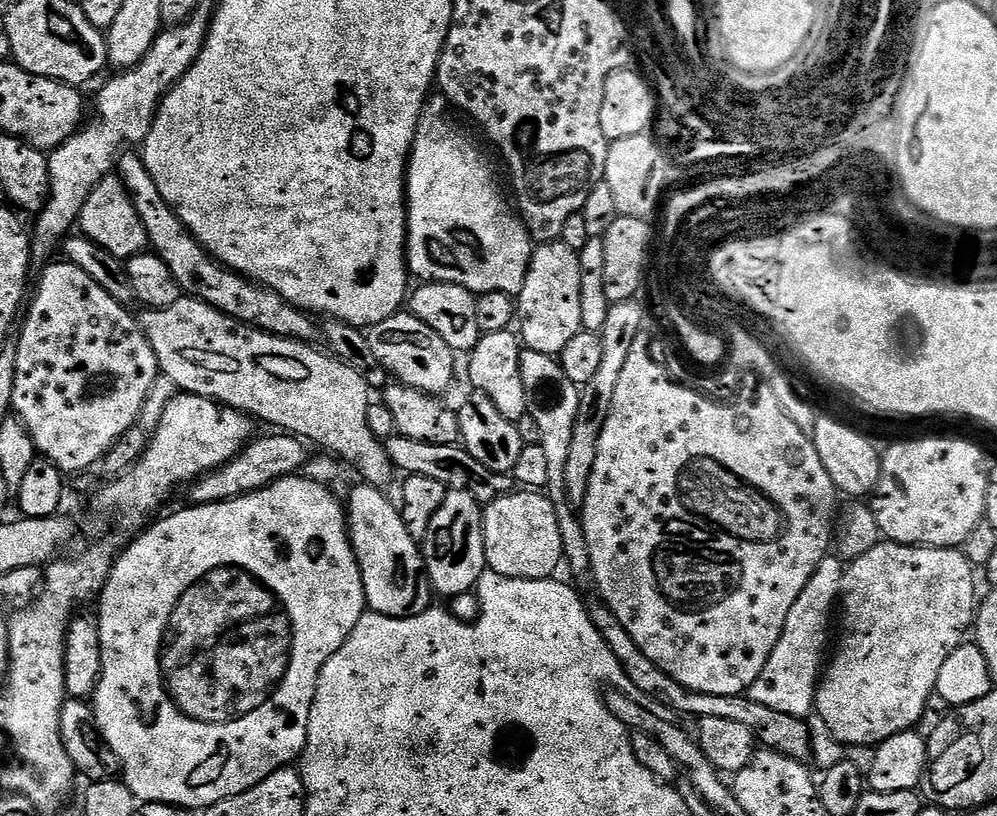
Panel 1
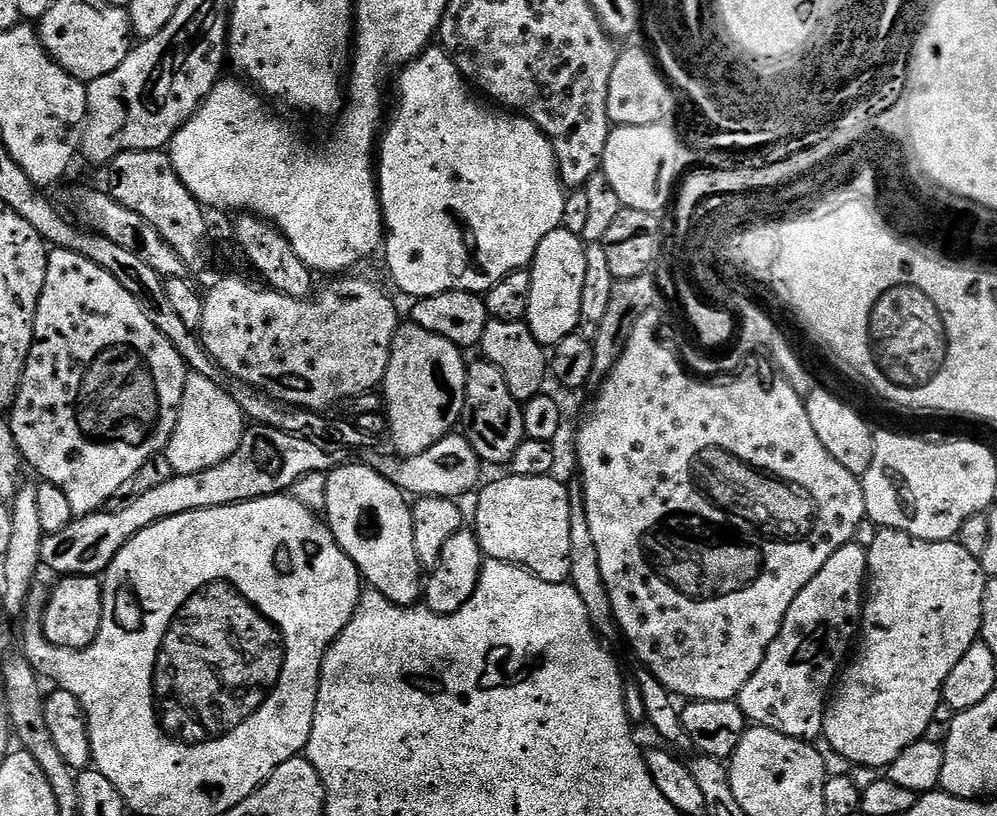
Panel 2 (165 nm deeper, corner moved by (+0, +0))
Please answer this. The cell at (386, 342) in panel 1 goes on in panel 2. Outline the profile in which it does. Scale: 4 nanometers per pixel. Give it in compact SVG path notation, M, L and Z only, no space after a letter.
M404 322L396 329L382 385L382 400L388 417L387 435L392 436L392 444L401 457L430 450L460 424L468 385L464 356L455 344L417 324Z

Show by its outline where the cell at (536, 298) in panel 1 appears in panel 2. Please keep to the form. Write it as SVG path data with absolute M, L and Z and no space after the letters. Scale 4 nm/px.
M558 227L538 246L530 265L530 306L527 325L534 338L545 349L556 347L562 338L573 335L580 327L582 310L582 286L586 283L586 245L579 236L570 234L570 230Z

